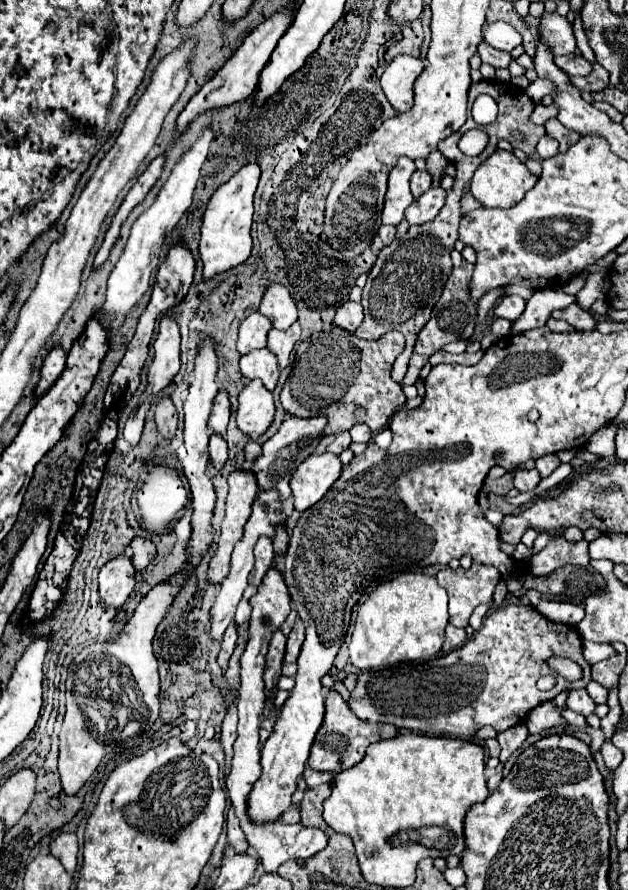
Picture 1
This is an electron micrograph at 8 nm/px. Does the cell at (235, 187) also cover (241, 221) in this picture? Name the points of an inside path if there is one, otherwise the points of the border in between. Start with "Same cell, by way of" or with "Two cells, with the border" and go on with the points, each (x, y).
Same cell, by way of (227, 195)

